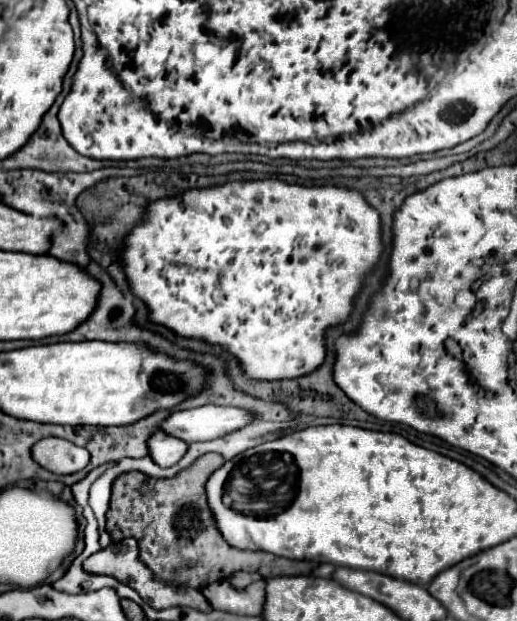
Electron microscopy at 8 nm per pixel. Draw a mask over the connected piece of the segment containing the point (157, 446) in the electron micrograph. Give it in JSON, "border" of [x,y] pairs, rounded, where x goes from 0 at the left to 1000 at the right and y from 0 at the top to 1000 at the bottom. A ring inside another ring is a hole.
{"border":[[[306,694],[290,704],[290,736],[309,749],[309,752],[329,752],[337,746],[344,746],[360,726],[364,726],[364,713],[337,704],[337,700],[321,700],[317,694]]]}

